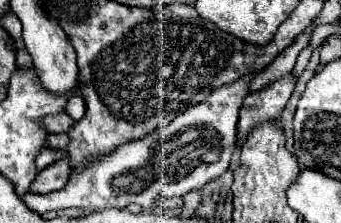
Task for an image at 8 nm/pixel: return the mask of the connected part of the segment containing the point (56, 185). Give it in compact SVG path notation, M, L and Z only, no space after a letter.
M63 157L55 163L51 163L49 167L45 167L43 171L37 173L35 181L31 183L29 191L31 193L51 193L51 191L59 191L65 187L67 183L67 177L71 173L71 165L69 165L69 159Z

